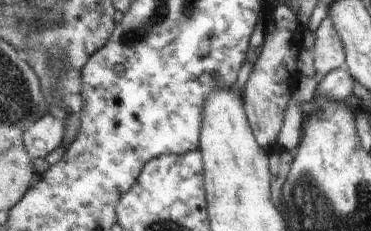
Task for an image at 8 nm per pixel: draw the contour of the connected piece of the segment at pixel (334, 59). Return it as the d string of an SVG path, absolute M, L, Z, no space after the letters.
M330 16L324 18L315 31L316 40L312 50L315 80L321 81L325 75L336 69L345 68L346 53L339 35Z

